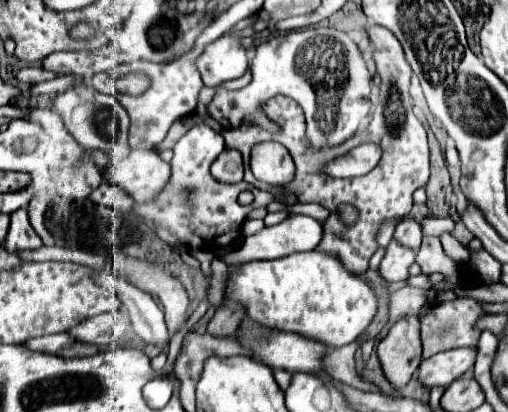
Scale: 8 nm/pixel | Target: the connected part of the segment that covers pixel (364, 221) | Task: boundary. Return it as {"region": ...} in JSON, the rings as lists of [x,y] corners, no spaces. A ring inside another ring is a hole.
{"region":[[[371,26],[367,32],[369,32],[369,40],[375,44],[375,64],[377,64],[377,72],[381,78],[381,102],[375,108],[373,120],[365,132],[355,134],[353,138],[349,138],[347,142],[343,142],[339,146],[319,148],[319,150],[311,148],[311,144],[307,144],[307,136],[305,136],[303,110],[299,108],[299,104],[295,100],[291,100],[287,96],[275,96],[263,104],[265,114],[281,126],[279,134],[259,130],[257,126],[243,126],[243,128],[223,132],[225,146],[235,148],[243,154],[243,162],[245,162],[245,178],[243,180],[245,182],[253,184],[255,188],[269,190],[269,192],[291,190],[297,194],[299,202],[317,202],[331,212],[331,216],[323,224],[325,236],[323,236],[321,244],[317,246],[317,250],[331,252],[331,254],[339,256],[339,260],[355,274],[363,274],[369,268],[369,260],[379,248],[379,244],[375,244],[375,232],[379,232],[379,224],[383,224],[383,220],[397,220],[397,218],[407,216],[413,208],[413,198],[411,198],[413,192],[417,188],[425,186],[429,180],[427,132],[411,110],[409,84],[411,84],[413,70],[405,58],[403,46],[395,38],[395,34],[383,26]],[[265,140],[273,140],[273,142],[283,144],[295,162],[295,176],[285,186],[273,186],[273,184],[259,182],[259,180],[255,180],[255,176],[249,170],[249,152],[251,152],[253,144],[265,142]],[[365,142],[373,142],[373,144],[381,146],[381,150],[383,150],[379,164],[369,174],[359,176],[359,178],[345,178],[345,180],[315,174],[315,168],[319,164],[323,164],[327,158],[337,158],[337,156],[349,152],[351,148],[365,144]],[[339,204],[351,204],[357,208],[359,218],[355,224],[347,226],[341,220]]]}

